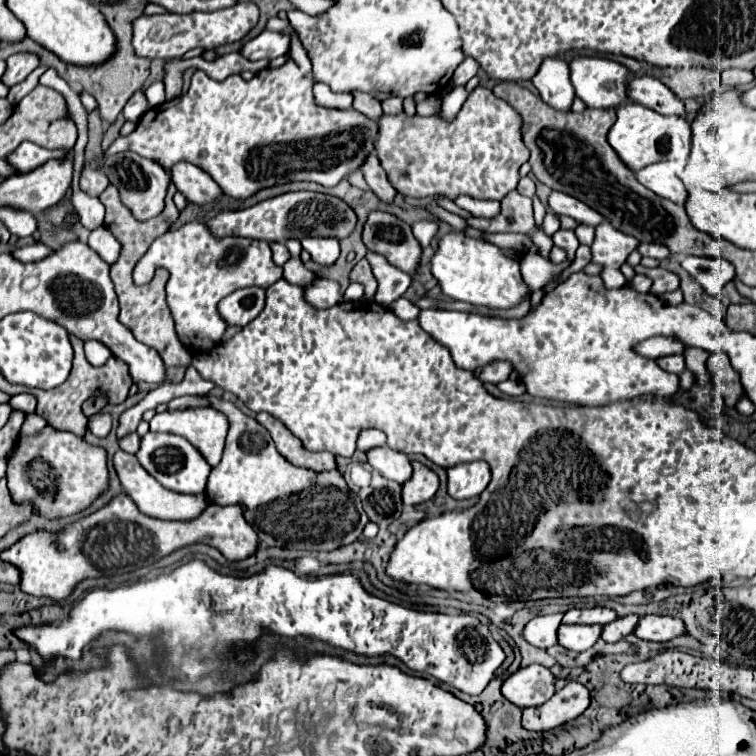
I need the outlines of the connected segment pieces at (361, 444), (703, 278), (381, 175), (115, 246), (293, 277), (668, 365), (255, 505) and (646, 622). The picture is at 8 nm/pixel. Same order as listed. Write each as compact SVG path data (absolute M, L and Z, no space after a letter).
M366 430L366 432L360 432L360 436L358 436L358 450L362 450L362 452L380 448L384 444L386 444L386 436L378 430Z
M688 256L686 264L682 260L682 268L710 294L720 298L724 284L734 278L734 266L724 258L698 258Z
M370 154L362 166L362 172L364 172L364 178L370 186L370 190L386 204L394 204L394 188L390 186L388 178L386 178L386 172L382 170L380 166L380 160L376 154Z
M102 226L102 228L96 228L90 232L90 238L88 238L88 246L100 254L102 260L106 260L108 264L116 262L118 254L120 254L120 244L118 240Z
M288 240L286 248L290 252L290 260L284 264L284 278L288 282L292 282L292 284L306 286L308 282L314 280L314 274L310 270L306 270L304 264L302 264L302 260L300 260L300 252L302 252L300 240Z
M682 354L664 356L664 358L658 358L656 362L660 364L660 368L664 368L666 372L672 372L672 374L680 374L682 370L686 370L686 362L684 362Z
M232 404L232 416L226 416L226 418L228 418L230 430L226 438L224 456L220 464L212 468L208 486L206 486L206 496L210 502L220 504L220 506L240 504L244 508L244 518L258 532L260 542L270 548L332 552L340 546L360 540L364 526L368 524L368 516L362 508L360 498L348 488L348 484L338 474L338 470L310 472L306 468L298 468L290 464L278 454L268 430L260 426L254 418L242 414L234 404Z
M642 616L634 634L640 640L650 640L650 642L668 642L672 638L678 638L686 632L686 626L678 618L670 616Z

